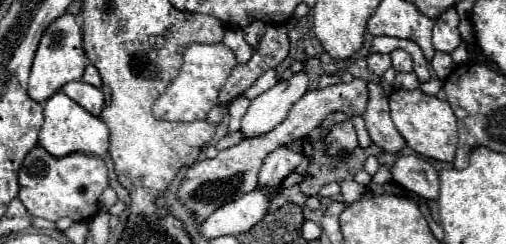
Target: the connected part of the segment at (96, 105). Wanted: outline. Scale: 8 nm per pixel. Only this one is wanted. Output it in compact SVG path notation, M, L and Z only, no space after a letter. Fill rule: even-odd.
M67 82L61 88L71 100L75 100L79 106L83 106L87 112L99 116L103 110L103 94L99 88L89 86L85 82Z

